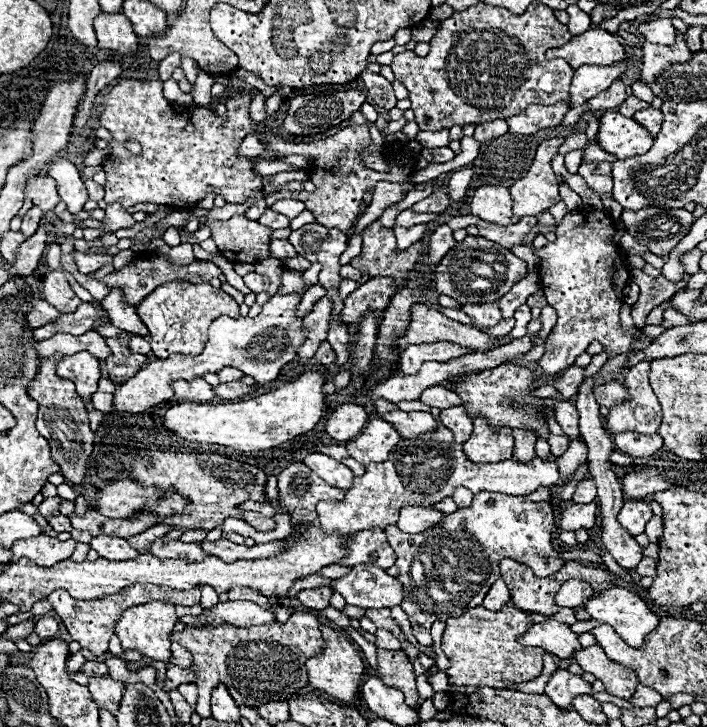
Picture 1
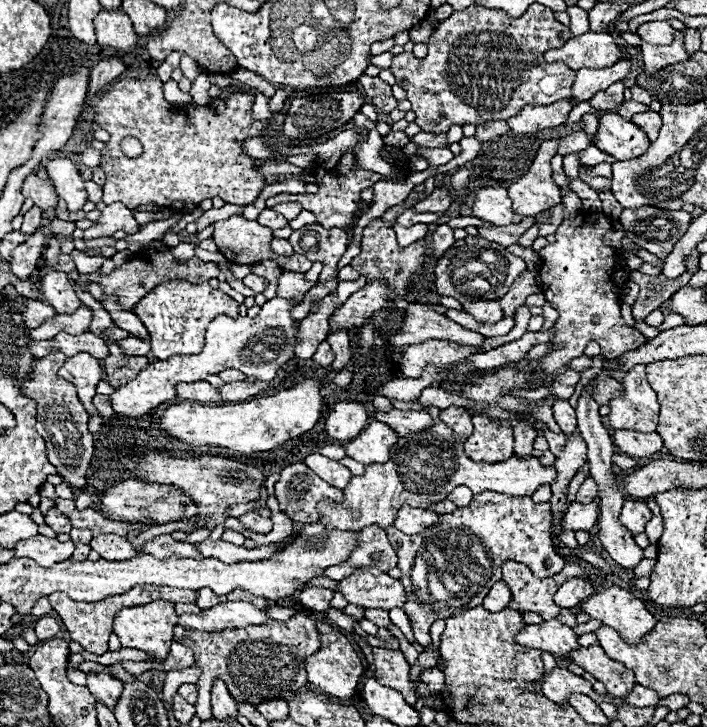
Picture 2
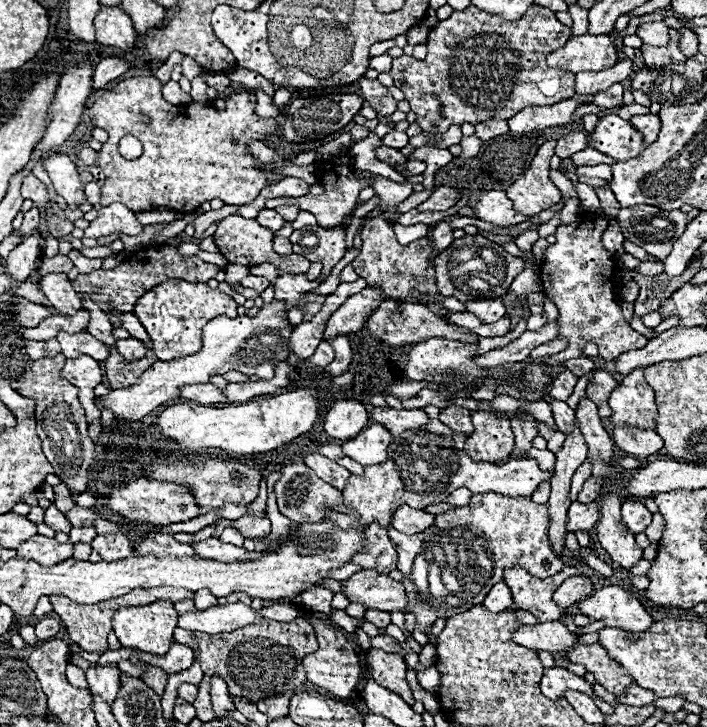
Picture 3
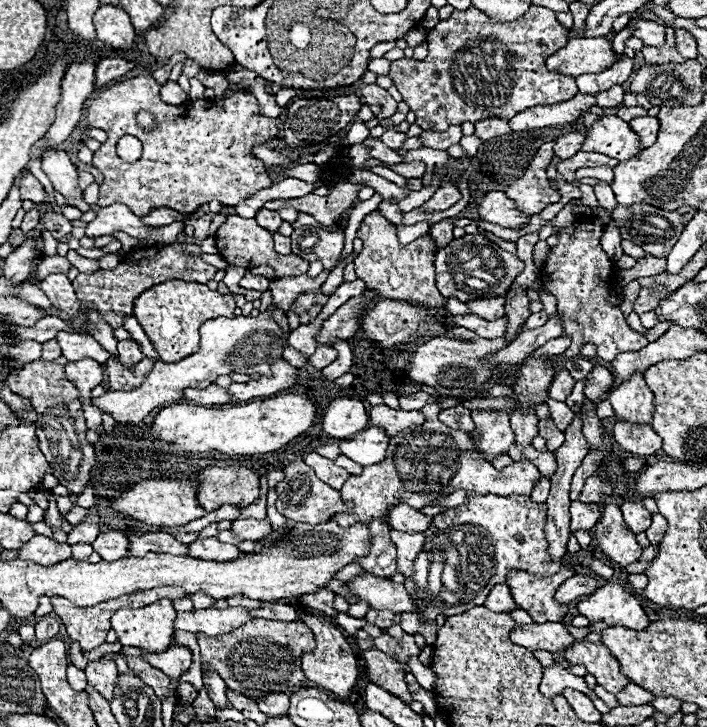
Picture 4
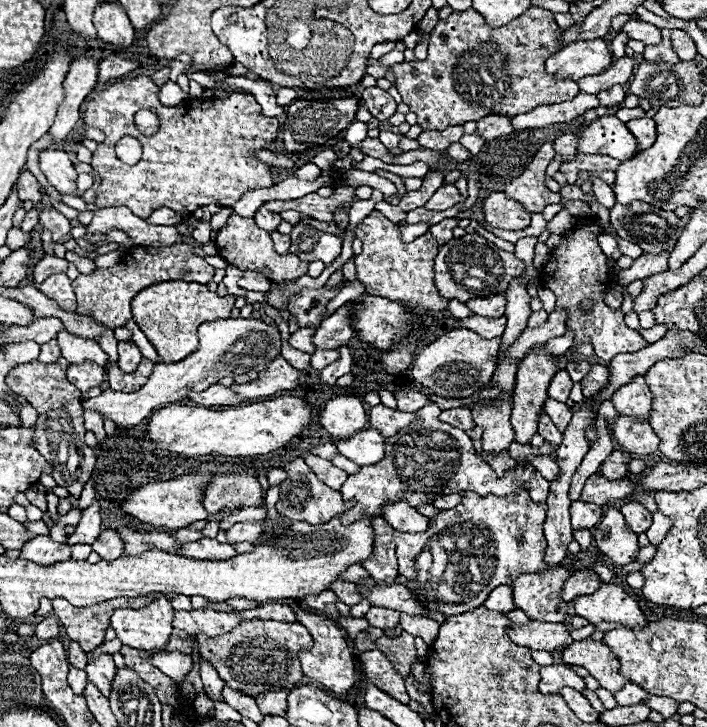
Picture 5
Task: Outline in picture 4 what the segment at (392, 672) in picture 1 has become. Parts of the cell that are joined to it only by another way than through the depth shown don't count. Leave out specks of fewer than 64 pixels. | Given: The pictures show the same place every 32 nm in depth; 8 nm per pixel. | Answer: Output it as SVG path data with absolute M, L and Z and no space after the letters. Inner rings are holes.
M378 648L364 650L362 658L366 660L366 670L374 684L382 686L384 690L392 692L394 696L400 696L400 700L404 700L406 704L412 704L412 696L410 696L406 680L404 680L402 664L398 660L394 660L392 656L384 654Z

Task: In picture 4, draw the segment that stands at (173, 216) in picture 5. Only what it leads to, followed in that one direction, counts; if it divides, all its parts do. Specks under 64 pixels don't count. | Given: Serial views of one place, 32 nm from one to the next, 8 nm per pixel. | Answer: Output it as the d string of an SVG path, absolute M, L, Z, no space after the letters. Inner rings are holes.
M162 207L161 209L158 208L156 210L153 210L151 213L144 217L141 217L140 219L146 225L162 226L171 224L174 221L183 221L184 216L172 209Z

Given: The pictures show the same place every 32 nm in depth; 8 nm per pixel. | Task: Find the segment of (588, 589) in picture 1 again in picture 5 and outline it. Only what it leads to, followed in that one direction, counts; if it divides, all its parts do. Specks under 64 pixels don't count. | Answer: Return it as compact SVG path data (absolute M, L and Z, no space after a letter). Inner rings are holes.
M584 570L584 572L574 572L562 586L560 590L560 600L562 602L572 602L576 596L594 592L600 586L600 578L596 572L592 570Z

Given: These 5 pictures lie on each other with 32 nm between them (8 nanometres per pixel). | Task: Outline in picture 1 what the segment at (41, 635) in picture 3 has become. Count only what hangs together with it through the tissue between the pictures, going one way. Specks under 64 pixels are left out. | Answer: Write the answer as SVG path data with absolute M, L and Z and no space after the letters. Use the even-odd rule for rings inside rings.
M42 616L40 620L36 620L34 632L36 632L40 638L50 640L50 638L54 638L54 634L58 632L58 622L56 622L54 618L50 618L50 616Z

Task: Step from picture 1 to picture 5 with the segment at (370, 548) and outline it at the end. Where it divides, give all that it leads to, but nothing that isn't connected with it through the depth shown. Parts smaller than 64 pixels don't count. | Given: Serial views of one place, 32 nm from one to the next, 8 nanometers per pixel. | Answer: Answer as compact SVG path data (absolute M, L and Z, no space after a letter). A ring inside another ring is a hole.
M380 516L372 520L372 528L374 528L374 550L372 556L362 562L362 568L374 580L378 580L378 582L382 580L386 584L392 584L394 578L398 576L396 545L392 542L394 528Z

